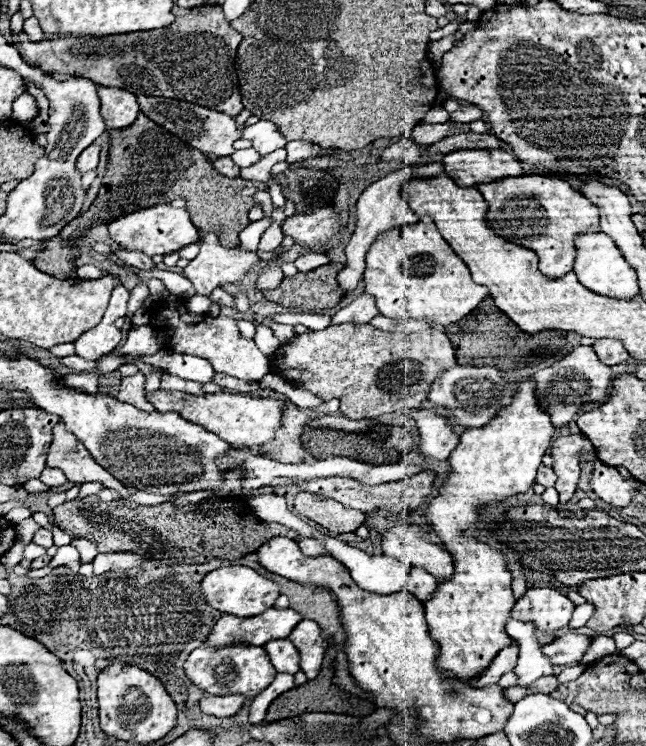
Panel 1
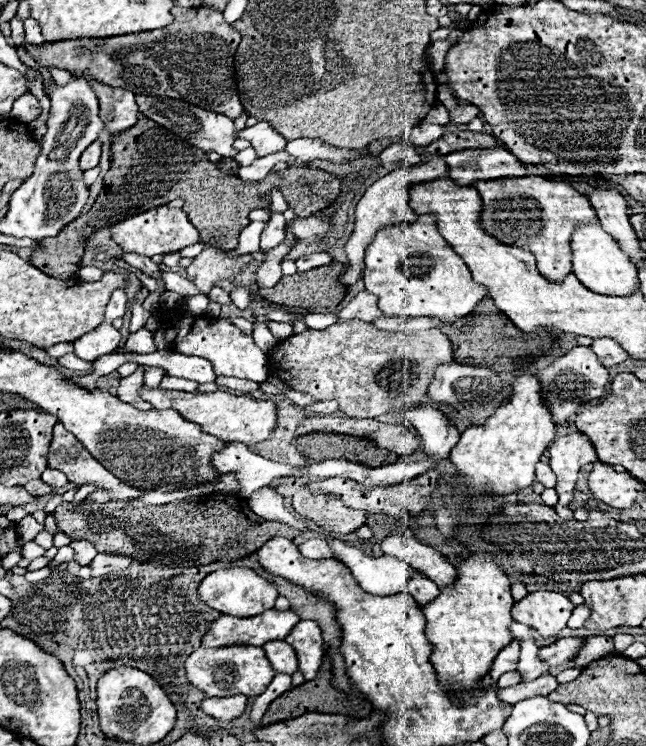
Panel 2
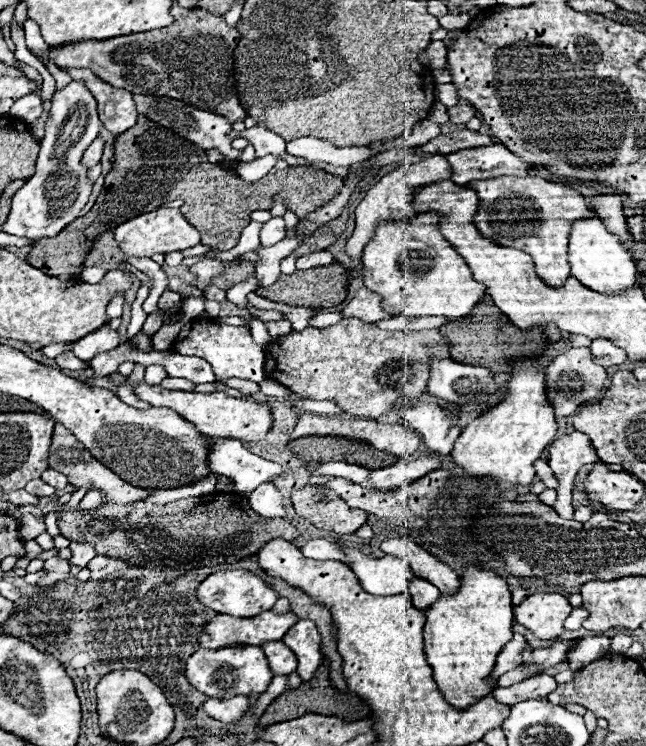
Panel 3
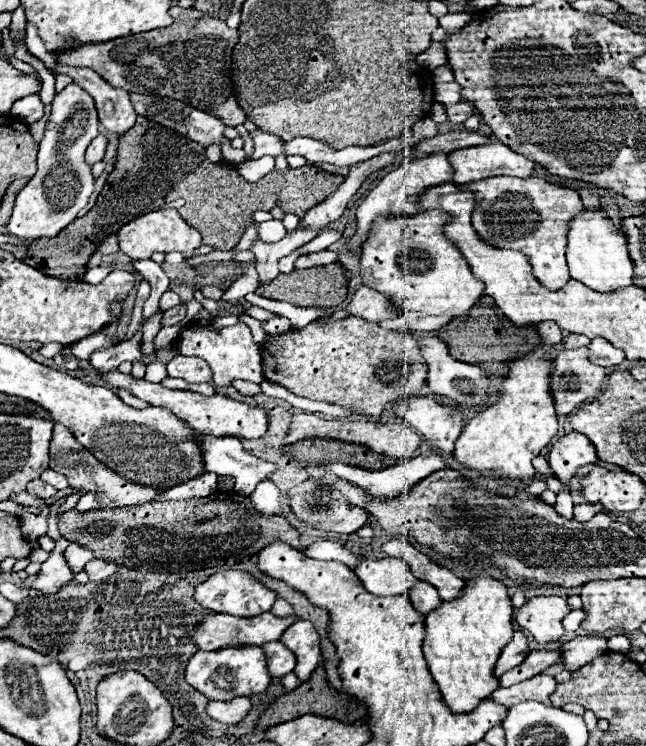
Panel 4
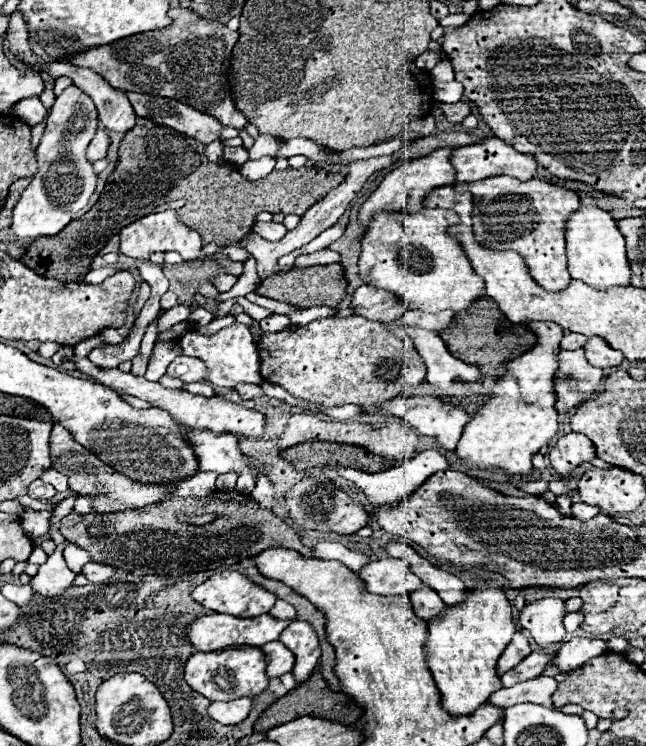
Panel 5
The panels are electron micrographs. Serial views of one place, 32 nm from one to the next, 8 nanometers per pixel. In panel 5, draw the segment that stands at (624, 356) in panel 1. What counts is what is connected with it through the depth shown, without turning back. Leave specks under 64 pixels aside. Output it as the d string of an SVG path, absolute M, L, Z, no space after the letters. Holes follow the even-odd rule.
M594 336L588 340L586 348L586 358L590 364L598 366L598 368L612 368L612 366L620 366L624 356L622 352L610 348L610 344L606 344L606 340Z

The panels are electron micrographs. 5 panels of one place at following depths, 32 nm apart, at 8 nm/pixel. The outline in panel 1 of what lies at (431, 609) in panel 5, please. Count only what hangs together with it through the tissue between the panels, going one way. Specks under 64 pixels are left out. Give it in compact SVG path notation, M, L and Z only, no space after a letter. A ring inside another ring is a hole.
M410 566L410 576L408 576L406 590L410 590L418 600L424 602L434 592L434 586L436 586L436 578L430 576L430 572L426 572L420 566Z

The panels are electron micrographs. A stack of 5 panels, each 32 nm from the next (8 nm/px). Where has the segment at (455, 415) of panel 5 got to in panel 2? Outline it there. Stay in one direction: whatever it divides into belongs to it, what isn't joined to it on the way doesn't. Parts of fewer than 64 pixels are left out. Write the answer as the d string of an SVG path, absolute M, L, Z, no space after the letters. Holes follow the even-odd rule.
M418 406L406 410L406 418L414 424L420 434L424 452L434 460L444 460L452 452L454 444L458 444L458 430L438 408L434 406Z

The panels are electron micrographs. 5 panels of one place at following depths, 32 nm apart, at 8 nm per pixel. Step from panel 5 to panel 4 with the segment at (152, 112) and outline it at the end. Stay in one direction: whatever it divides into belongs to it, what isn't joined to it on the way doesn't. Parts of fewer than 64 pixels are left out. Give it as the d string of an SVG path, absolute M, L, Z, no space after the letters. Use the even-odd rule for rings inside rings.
M130 94L130 98L132 98L132 104L134 104L134 108L140 116L146 116L146 118L162 124L162 126L168 126L168 128L176 130L178 134L202 144L204 148L208 148L212 144L218 144L226 162L232 162L232 164L244 162L244 150L232 148L230 140L224 136L224 130L228 126L222 122L222 118L218 118L214 114L208 114L208 112L202 112L202 110L196 110L192 106L186 106L184 102L174 100L174 98L160 98L160 96L148 96L148 94Z

